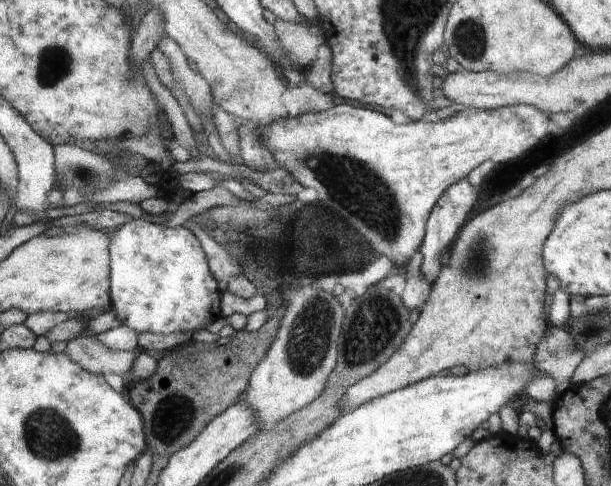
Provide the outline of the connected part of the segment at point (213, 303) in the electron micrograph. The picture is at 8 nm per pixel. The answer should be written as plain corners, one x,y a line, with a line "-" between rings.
135,219
115,230
111,247
112,297
117,323
136,329
136,333
188,333
206,329
220,315
221,291
208,269
208,259
200,242
188,228
167,226

